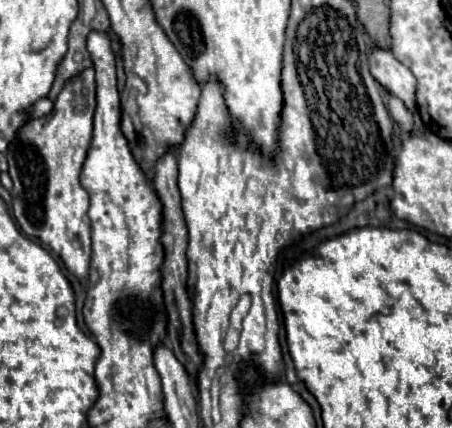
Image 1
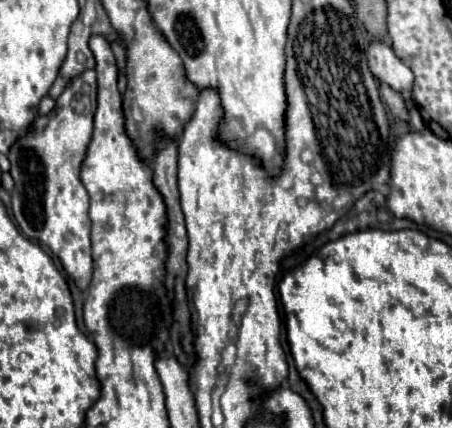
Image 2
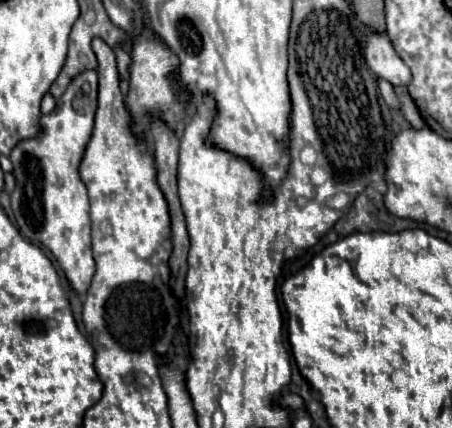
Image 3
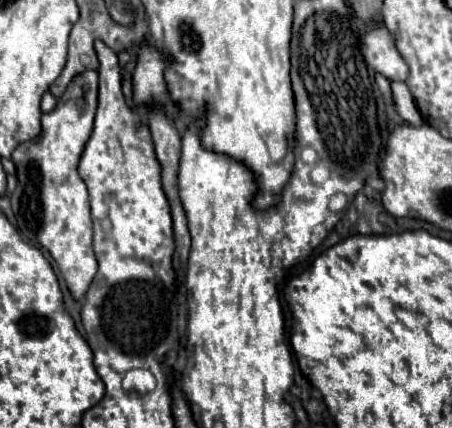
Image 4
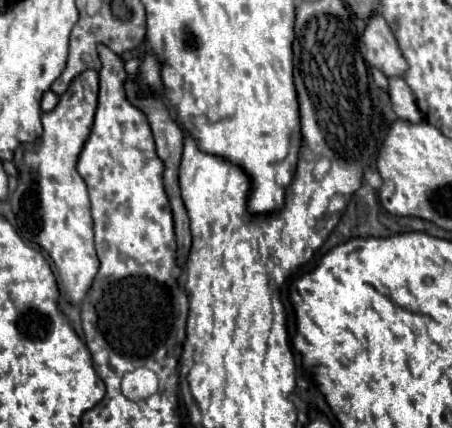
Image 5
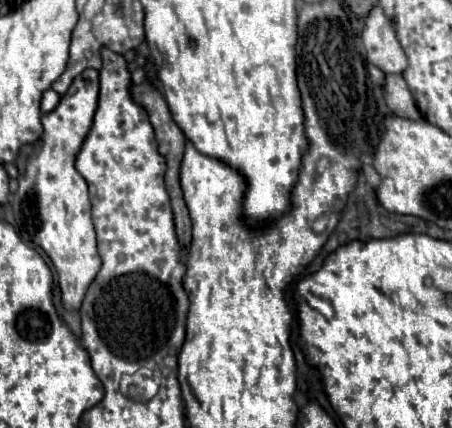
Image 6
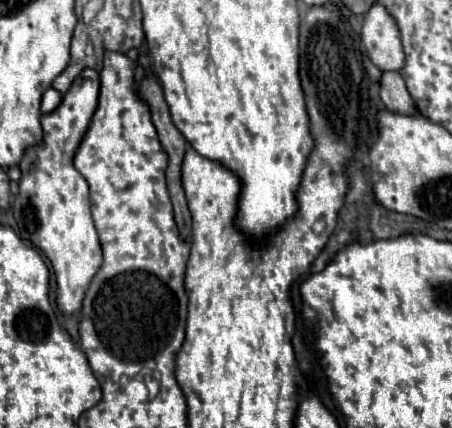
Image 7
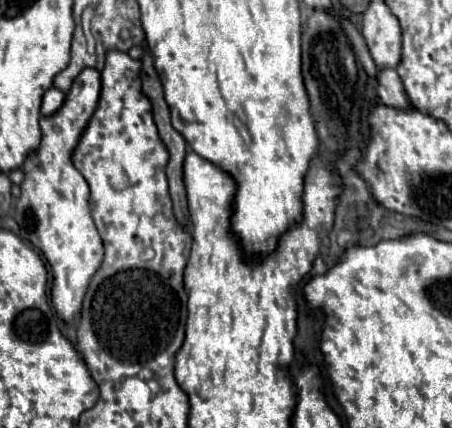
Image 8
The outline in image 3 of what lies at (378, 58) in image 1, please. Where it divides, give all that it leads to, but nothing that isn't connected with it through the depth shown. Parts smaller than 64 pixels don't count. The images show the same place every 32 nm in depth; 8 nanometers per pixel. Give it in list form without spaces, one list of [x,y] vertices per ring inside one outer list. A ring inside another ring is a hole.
[[[370,34],[366,44],[366,64],[378,76],[388,80],[392,86],[408,86],[412,80],[410,68],[402,62],[402,58],[394,52],[392,42],[386,34]]]

